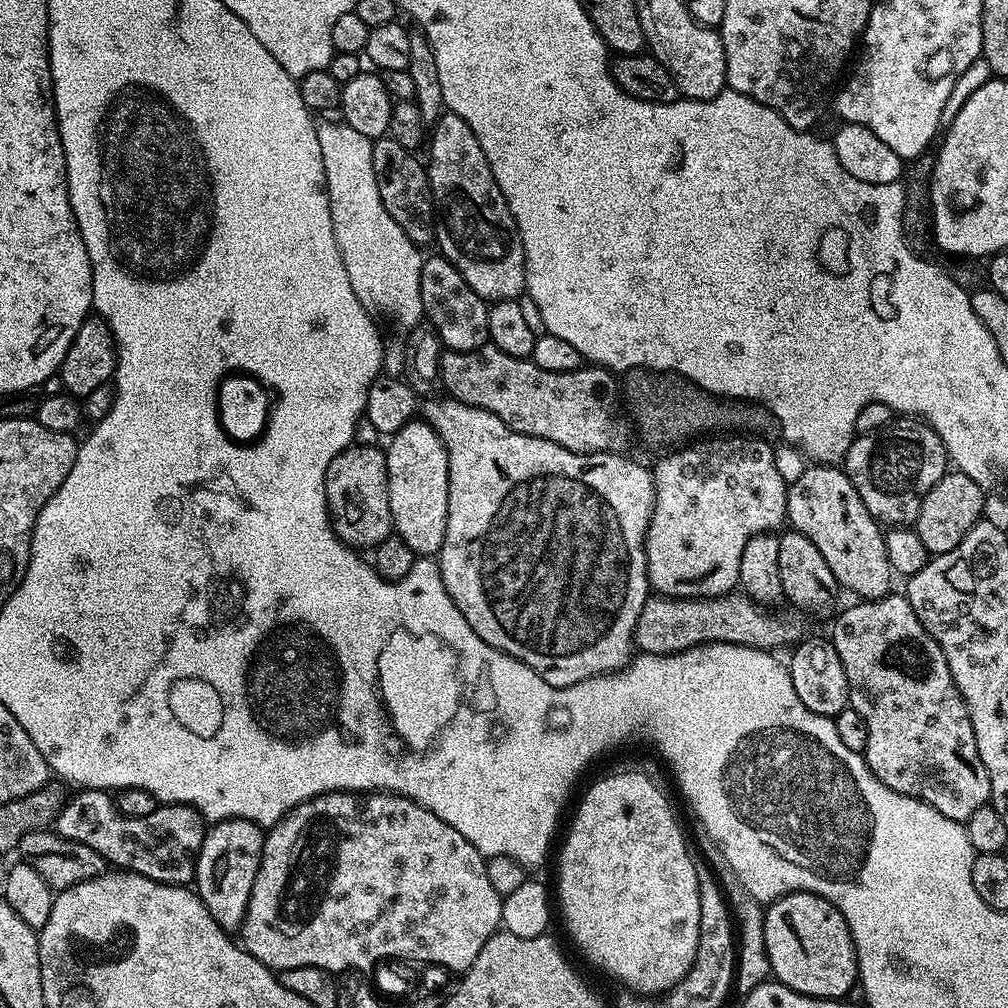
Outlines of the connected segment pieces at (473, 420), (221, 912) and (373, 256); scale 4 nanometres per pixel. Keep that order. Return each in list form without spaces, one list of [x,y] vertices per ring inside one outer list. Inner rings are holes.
[[[444,398],[432,408],[430,423],[448,451],[448,513],[446,514],[446,538],[438,553],[438,563],[446,594],[462,610],[462,618],[470,622],[470,630],[500,652],[521,660],[530,666],[544,681],[555,688],[569,688],[583,680],[596,676],[616,674],[633,659],[634,637],[638,616],[650,595],[648,583],[648,559],[644,542],[648,538],[648,524],[652,520],[652,508],[656,505],[656,484],[652,472],[642,465],[619,456],[619,451],[571,452],[549,440],[516,432],[502,418],[490,414],[490,410],[475,408],[460,400]]]
[[[220,820],[205,831],[196,859],[194,891],[206,910],[210,910],[214,922],[229,934],[235,933],[244,923],[250,890],[254,890],[254,878],[262,862],[265,835],[265,829],[249,820]]]
[[[343,122],[321,123],[316,133],[318,147],[322,150],[322,166],[326,170],[330,218],[334,222],[334,238],[342,254],[346,274],[350,274],[350,286],[354,286],[354,294],[358,294],[365,308],[375,310],[377,313],[378,311],[389,312],[404,327],[404,330],[421,327],[425,315],[420,289],[420,271],[425,257],[420,256],[421,249],[418,245],[404,233],[402,226],[398,226],[398,222],[394,222],[394,218],[390,218],[390,214],[386,214],[386,206],[382,206],[382,194],[378,194],[378,182],[374,182],[373,137],[358,134],[358,130],[354,130],[349,124]]]

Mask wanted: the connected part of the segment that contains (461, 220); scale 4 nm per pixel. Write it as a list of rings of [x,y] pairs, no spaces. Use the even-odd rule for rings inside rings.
[[[446,110],[431,125],[430,142],[431,138],[432,149],[428,152],[426,167],[434,209],[434,240],[437,245],[440,243],[439,255],[446,257],[459,270],[462,278],[470,282],[470,290],[477,292],[485,302],[517,299],[525,291],[524,247],[520,231],[510,214],[506,198],[502,198],[498,182],[494,182],[490,162],[486,162],[486,154],[482,154],[482,146],[478,146],[474,130],[470,130],[458,114]]]

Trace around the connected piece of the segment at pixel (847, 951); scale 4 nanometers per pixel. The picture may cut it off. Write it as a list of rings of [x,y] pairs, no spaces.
[[[791,892],[779,896],[767,905],[764,913],[766,930],[766,954],[770,958],[772,976],[787,988],[802,993],[804,996],[815,996],[825,1000],[844,998],[844,995],[858,984],[856,971],[856,948],[852,944],[852,931],[848,928],[846,918],[831,904],[813,892]]]

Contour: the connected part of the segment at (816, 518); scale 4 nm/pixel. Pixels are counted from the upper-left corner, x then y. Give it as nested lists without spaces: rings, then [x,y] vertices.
[[[836,466],[808,467],[812,468],[788,484],[787,523],[818,546],[841,589],[849,588],[856,595],[853,597],[866,600],[889,595],[893,591],[894,573],[890,558],[886,558],[881,525],[866,510],[858,490],[854,490],[843,470]]]

